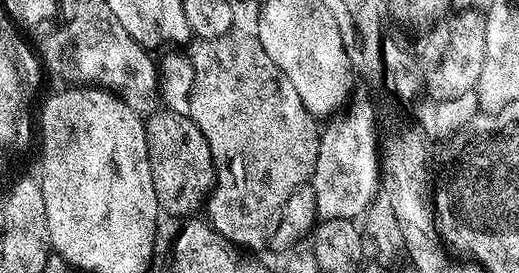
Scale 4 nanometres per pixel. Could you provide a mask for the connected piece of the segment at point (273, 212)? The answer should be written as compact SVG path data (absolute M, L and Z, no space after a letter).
M231 31L222 37L201 40L197 45L197 49L191 50L190 53L192 66L194 67L194 83L190 87L190 111L187 116L192 118L192 121L198 127L198 131L202 131L202 135L210 147L212 165L216 169L216 180L206 201L206 210L208 209L206 217L213 229L216 229L226 240L231 241L233 245L241 250L256 251L252 249L260 248L263 250L278 227L278 219L282 215L282 207L286 203L286 199L290 199L290 195L294 195L294 191L298 186L307 185L311 182L312 172L316 169L322 132L320 133L319 127L316 126L319 125L317 118L313 117L310 111L306 111L298 91L294 91L294 86L290 84L290 79L286 79L286 75L282 75L282 71L278 67L274 67L270 55L266 55L266 51L262 51L262 47L255 36L243 37L237 31Z

